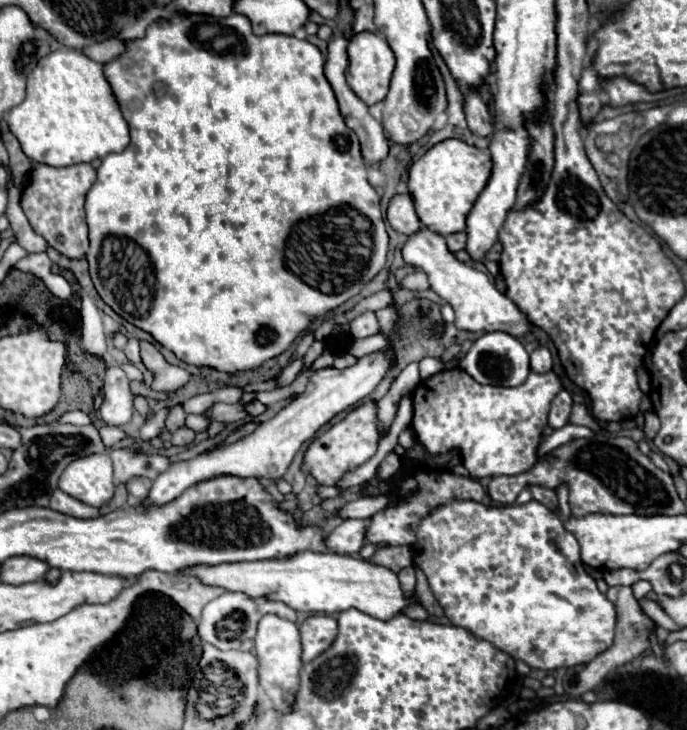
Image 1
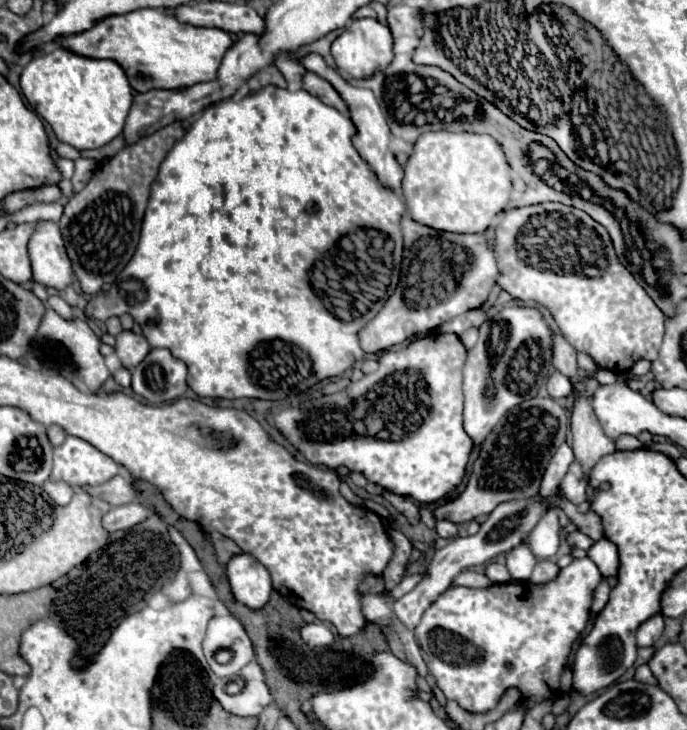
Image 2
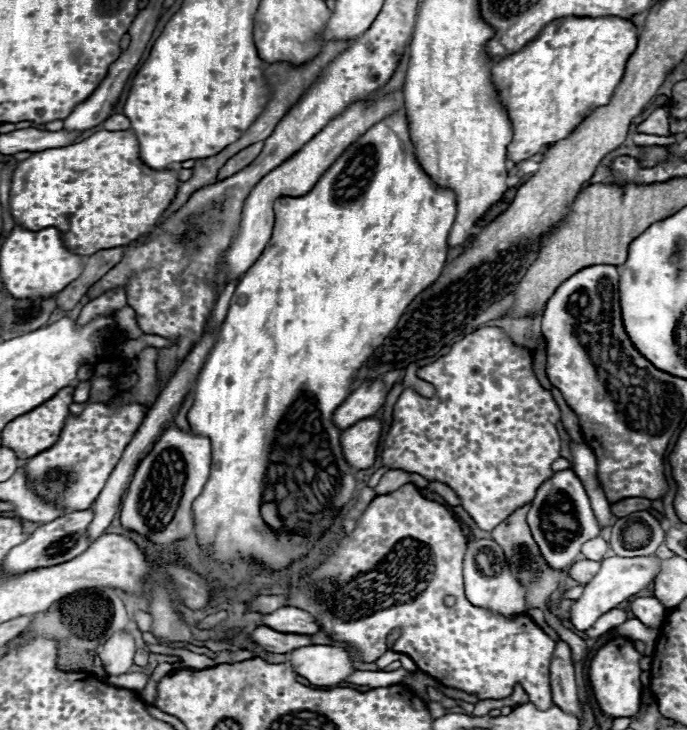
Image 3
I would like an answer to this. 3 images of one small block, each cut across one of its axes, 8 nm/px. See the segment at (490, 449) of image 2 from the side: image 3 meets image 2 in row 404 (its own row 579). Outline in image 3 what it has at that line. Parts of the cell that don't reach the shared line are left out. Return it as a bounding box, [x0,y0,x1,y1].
[492,504,562,608]

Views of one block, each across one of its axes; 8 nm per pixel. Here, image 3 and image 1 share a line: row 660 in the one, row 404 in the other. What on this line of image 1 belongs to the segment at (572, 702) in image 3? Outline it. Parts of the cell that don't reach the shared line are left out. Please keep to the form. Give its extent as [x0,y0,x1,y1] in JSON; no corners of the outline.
[548,390,572,428]

